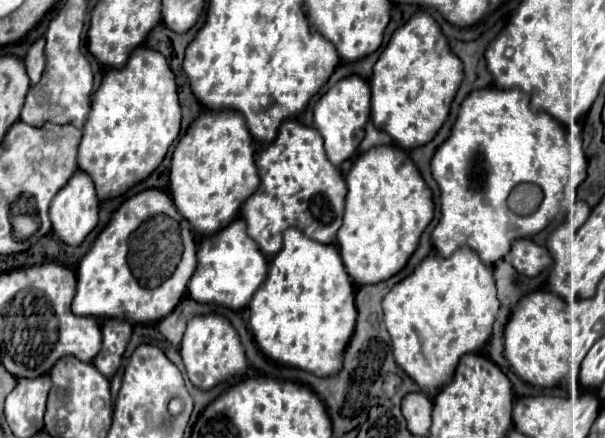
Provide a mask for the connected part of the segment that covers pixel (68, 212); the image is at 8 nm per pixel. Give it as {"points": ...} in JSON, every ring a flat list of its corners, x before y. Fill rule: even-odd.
{"points":[[76,172,50,206,52,232,68,246,80,246,98,224,98,198,94,182]]}

